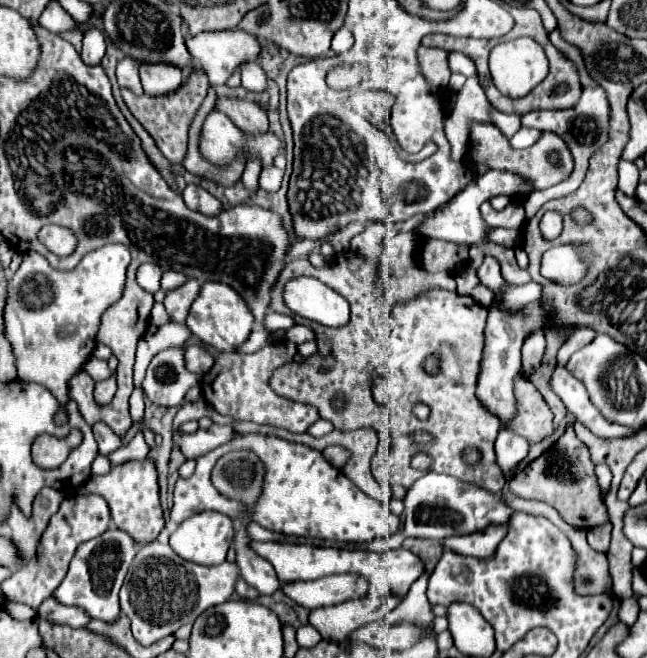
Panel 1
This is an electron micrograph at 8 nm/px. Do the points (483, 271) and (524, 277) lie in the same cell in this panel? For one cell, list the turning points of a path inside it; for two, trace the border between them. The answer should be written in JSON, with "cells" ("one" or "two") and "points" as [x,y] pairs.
{"cells":"two","points":[[492,256],[496,257],[496,260],[499,260],[500,262],[501,279],[505,281],[506,286]]}

